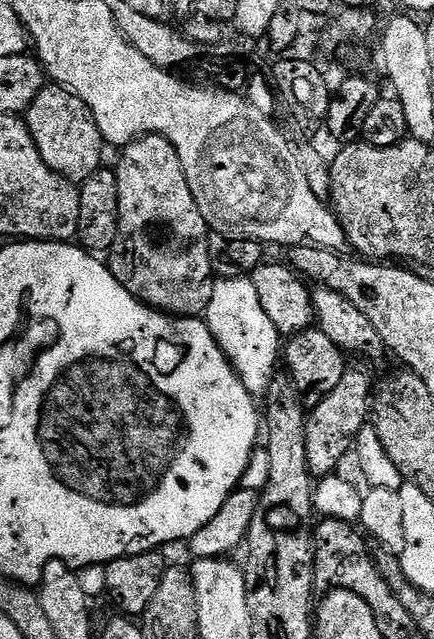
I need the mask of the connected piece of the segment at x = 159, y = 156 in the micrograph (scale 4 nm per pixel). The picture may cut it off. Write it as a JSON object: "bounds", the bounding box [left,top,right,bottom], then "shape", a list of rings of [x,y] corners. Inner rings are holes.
{"bounds":[107,134,215,318],"shape":[[[144,134],[120,151],[121,159],[115,165],[119,180],[119,232],[112,250],[107,254],[109,271],[127,288],[127,292],[153,309],[170,316],[195,318],[204,315],[211,304],[215,275],[211,268],[209,226],[191,196],[191,184],[183,172],[179,152],[161,134]]]}

